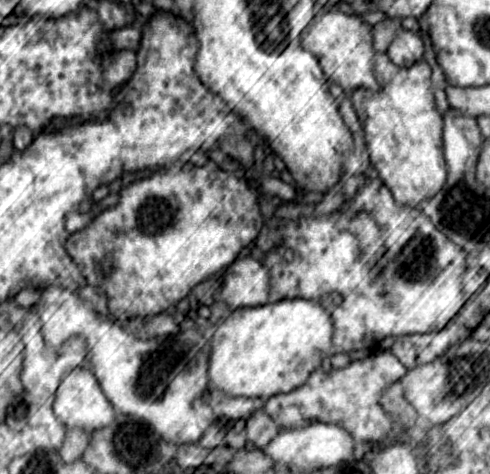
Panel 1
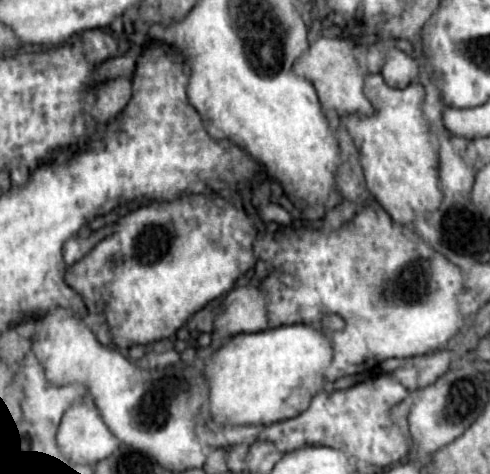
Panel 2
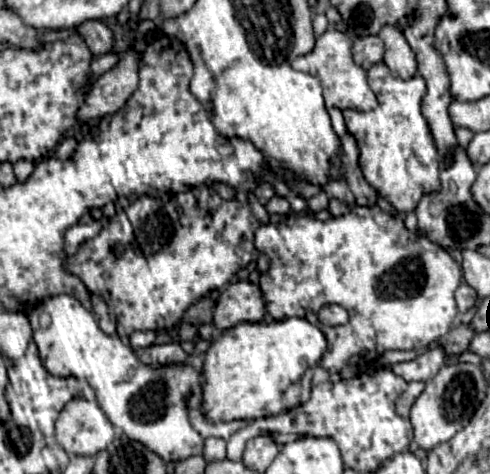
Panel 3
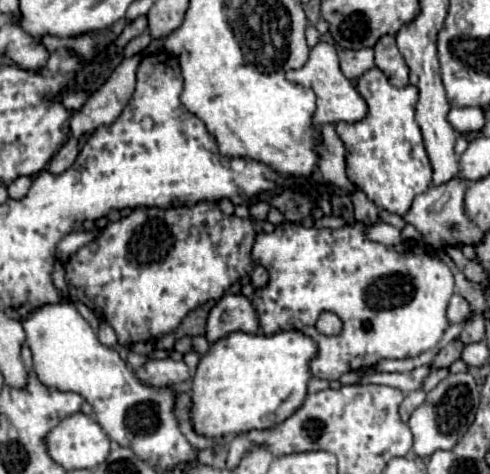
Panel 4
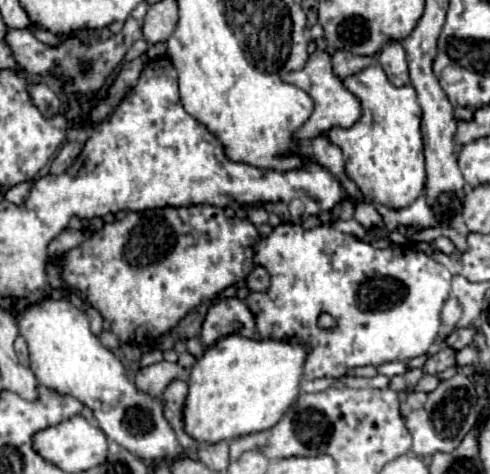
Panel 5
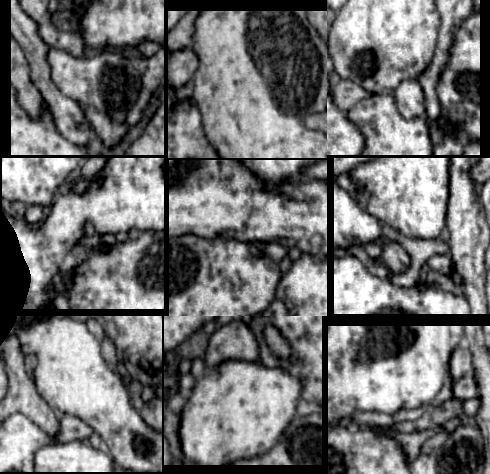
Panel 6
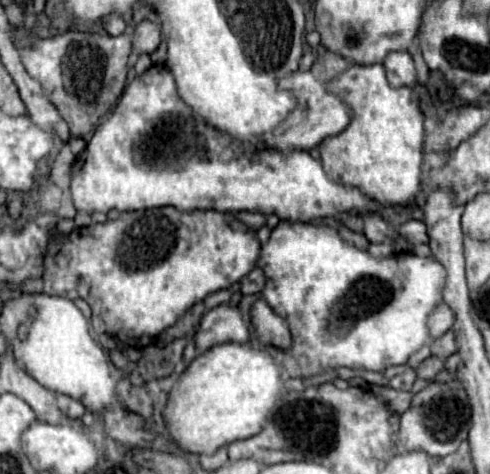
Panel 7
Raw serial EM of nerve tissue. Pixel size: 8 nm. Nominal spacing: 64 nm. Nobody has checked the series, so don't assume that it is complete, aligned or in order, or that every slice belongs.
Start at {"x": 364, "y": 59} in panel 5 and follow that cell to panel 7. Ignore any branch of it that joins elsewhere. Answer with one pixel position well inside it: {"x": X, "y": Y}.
{"x": 326, "y": 68}

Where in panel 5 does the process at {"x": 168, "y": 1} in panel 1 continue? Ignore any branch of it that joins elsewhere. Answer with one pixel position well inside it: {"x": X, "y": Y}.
{"x": 238, "y": 31}

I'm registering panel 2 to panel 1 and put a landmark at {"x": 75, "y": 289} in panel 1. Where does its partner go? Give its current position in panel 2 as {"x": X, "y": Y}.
{"x": 76, "y": 319}

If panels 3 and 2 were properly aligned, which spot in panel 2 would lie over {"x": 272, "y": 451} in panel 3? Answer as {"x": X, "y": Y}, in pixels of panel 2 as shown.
{"x": 271, "y": 460}

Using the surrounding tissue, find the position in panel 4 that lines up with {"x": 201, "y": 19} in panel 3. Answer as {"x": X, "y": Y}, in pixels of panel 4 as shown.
{"x": 196, "y": 29}

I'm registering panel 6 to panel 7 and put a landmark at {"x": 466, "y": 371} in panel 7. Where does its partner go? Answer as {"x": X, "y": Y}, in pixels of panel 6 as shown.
{"x": 478, "y": 418}

